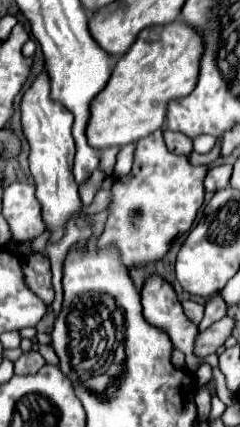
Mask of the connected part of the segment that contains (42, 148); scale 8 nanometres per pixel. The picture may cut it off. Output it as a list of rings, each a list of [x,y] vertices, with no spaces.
[[[42,71],[36,75],[32,85],[24,91],[20,99],[20,121],[22,121],[22,133],[30,145],[30,171],[36,181],[36,197],[42,205],[42,217],[52,231],[50,241],[58,241],[64,235],[64,225],[76,213],[82,209],[80,195],[78,195],[78,183],[72,175],[72,163],[74,163],[74,137],[72,137],[72,123],[74,115],[62,105],[56,103],[50,97],[50,81],[48,73]]]

